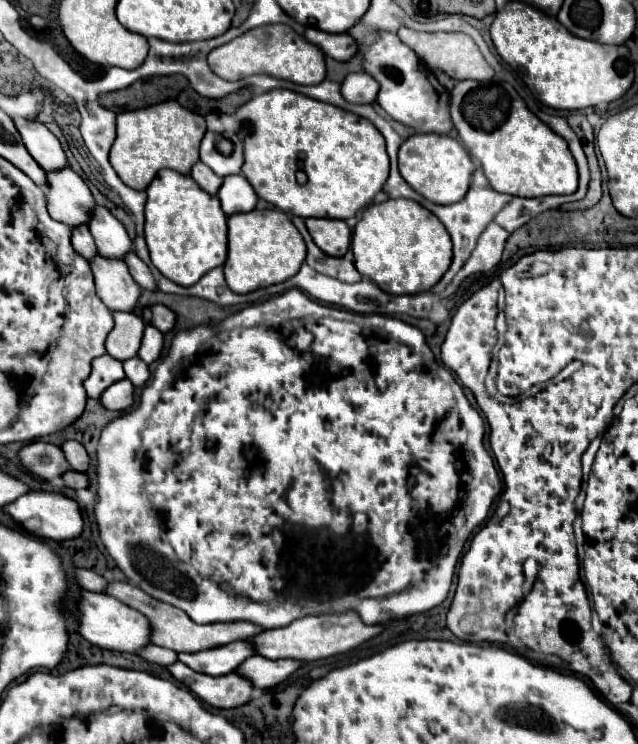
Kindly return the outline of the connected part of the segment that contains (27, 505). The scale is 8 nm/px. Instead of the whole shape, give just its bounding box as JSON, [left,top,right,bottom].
[1,491,83,541]

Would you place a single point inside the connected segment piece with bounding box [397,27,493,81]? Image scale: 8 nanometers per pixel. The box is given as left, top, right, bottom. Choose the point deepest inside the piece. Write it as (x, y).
(455, 53)

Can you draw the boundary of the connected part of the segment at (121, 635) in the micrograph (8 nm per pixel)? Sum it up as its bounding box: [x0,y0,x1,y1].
[75,591,149,653]

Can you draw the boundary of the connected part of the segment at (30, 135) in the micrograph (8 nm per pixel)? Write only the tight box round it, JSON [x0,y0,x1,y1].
[13,117,67,171]

